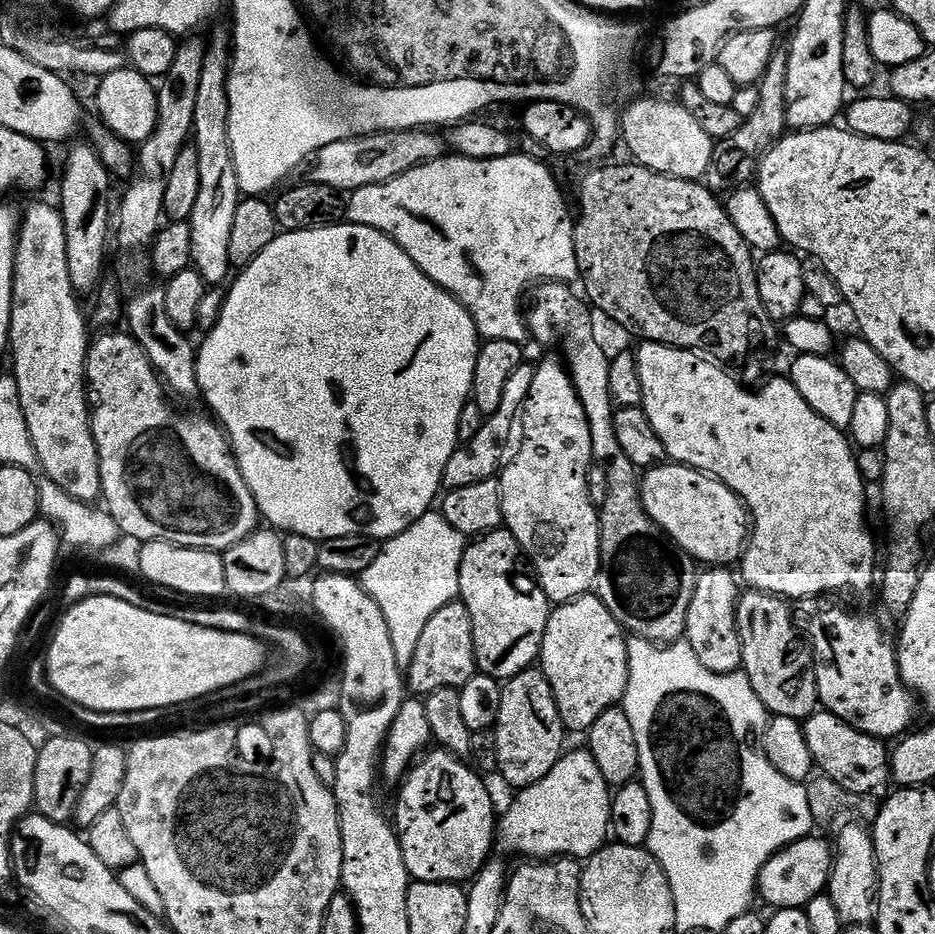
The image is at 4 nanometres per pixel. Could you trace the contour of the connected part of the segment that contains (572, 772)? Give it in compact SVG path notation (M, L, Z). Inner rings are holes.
M580 746L571 752L565 751L538 778L538 782L527 784L515 793L516 797L508 804L508 809L498 816L498 844L508 852L521 852L524 858L587 858L603 848L610 836L608 826L608 801L610 785L602 778L598 762L588 752L587 747Z

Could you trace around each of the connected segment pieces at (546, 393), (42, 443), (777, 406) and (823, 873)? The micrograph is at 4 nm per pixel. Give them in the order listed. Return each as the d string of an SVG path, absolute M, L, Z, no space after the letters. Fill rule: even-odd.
M556 360L533 367L530 394L518 417L520 449L498 473L503 527L517 540L535 580L553 605L591 593L600 569L600 513L586 494L586 470L592 464L590 426L586 426L586 414L582 414L582 402L578 402L567 367Z
M32 204L22 212L18 220L8 327L7 351L12 352L10 375L16 380L18 402L43 475L75 499L92 502L100 496L100 463L92 433L84 378L84 357L88 354L90 336L84 333L84 316L80 313L80 304L76 301L78 294L71 286L67 270L63 218L51 206Z
M649 340L649 341L647 341L647 342L644 342L644 343L641 343L641 344L640 344L640 345L639 345L639 346L640 346L640 347L641 347L641 348L640 348L640 349L638 349L638 350L637 350L637 349L635 349L635 352L634 352L634 355L635 355L635 357L636 357L636 365L637 365L637 366L638 366L638 382L642 382L642 398L641 398L641 399L640 399L640 402L639 402L639 407L641 407L641 408L643 408L643 410L644 410L644 413L645 413L645 414L646 414L646 418L650 418L650 426L654 426L654 434L658 434L658 438L662 438L662 446L663 446L663 447L664 447L664 450L665 450L665 453L667 453L667 455L668 455L668 456L669 456L669 457L671 457L671 459L672 459L672 460L673 460L673 461L675 461L675 463L677 463L677 464L688 464L688 465L690 465L690 466L691 466L691 467L692 467L692 468L696 468L696 469L697 469L697 470L699 470L699 471L700 471L700 472L702 472L702 473L705 473L705 474L707 474L707 475L710 475L710 476L712 476L712 477L713 477L713 478L715 478L715 479L716 479L716 480L720 480L720 481L722 481L722 482L723 482L723 484L725 484L725 486L726 486L726 487L728 487L728 488L729 488L729 490L730 490L730 491L731 491L731 492L733 492L733 494L735 494L735 496L738 496L738 497L739 497L739 498L740 498L740 500L741 500L741 502L742 502L742 503L744 503L744 507L745 507L745 508L747 508L747 509L748 509L748 515L749 515L749 517L750 517L750 531L749 531L749 533L748 533L748 539L747 539L747 541L746 541L746 543L745 543L745 546L744 546L744 550L743 550L743 553L742 553L742 555L741 555L741 557L740 557L740 559L739 559L739 561L738 561L738 567L740 567L740 572L741 572L741 573L740 573L740 572L739 572L739 575L740 575L740 576L741 576L741 577L742 577L742 580L743 580L743 576L742 576L742 575L744 575L744 580L745 580L745 582L746 582L746 583L748 583L748 584L745 584L745 585L747 585L747 587L748 587L748 588L749 588L749 589L752 589L752 590L755 590L755 591L757 591L757 592L770 592L770 593L772 593L772 595L773 595L773 596L782 596L782 597L785 597L785 598L799 598L799 597L802 597L802 596L820 596L820 595L821 595L821 594L832 594L832 593L828 593L828 592L836 592L836 591L838 591L838 590L839 590L839 588L868 588L868 587L870 587L870 586L871 586L871 584L872 584L872 587L873 587L873 584L874 584L874 573L875 573L875 572L876 572L876 571L877 571L877 568L878 568L878 556L877 556L877 560L876 560L876 544L875 544L875 542L874 542L874 541L872 541L872 536L871 536L871 534L870 534L870 533L868 533L868 524L867 524L867 522L866 522L866 521L864 521L864 488L866 488L866 482L865 482L865 480L864 480L864 479L863 479L863 478L862 478L862 477L861 477L861 476L860 476L860 471L859 471L859 470L858 470L858 466L857 466L857 465L856 465L856 457L855 457L855 455L854 455L854 448L853 448L853 445L852 445L852 444L851 444L851 443L850 443L850 440L849 440L849 437L848 437L848 436L847 436L847 435L845 435L845 433L844 433L844 432L843 432L843 431L841 431L841 429L839 429L839 428L836 428L836 427L835 427L835 426L834 426L834 425L832 425L832 424L831 424L831 423L830 423L830 422L826 422L826 418L822 418L822 414L818 414L818 413L817 413L817 412L816 412L816 411L814 411L814 409L813 409L813 408L811 408L811 407L810 407L810 406L809 406L809 405L808 405L808 403L807 403L807 402L806 402L806 398L802 398L802 394L798 394L798 390L797 390L797 389L796 389L796 388L795 388L795 387L794 387L794 386L793 386L793 384L792 384L792 382L791 382L791 380L789 380L789 379L787 379L787 378L785 378L785 377L784 377L784 376L783 376L783 375L780 375L780 376L781 376L781 377L780 377L780 376L776 376L776 377L774 377L774 378L773 378L773 380L768 380L768 381L766 381L766 382L765 382L765 384L764 384L764 385L762 385L762 386L761 386L761 388L760 388L760 389L758 389L758 390L757 390L757 392L751 392L751 390L750 390L750 389L748 389L748 388L743 388L743 386L742 386L742 385L740 385L740 384L739 384L739 382L738 382L738 381L736 381L736 380L735 380L735 378L734 378L734 377L732 377L732 376L731 376L731 374L730 374L730 373L728 373L728 372L727 372L727 370L726 370L726 369L724 369L724 368L727 368L727 367L724 367L724 366L721 366L721 365L720 365L720 364L719 364L719 363L717 363L717 361L716 361L716 360L715 360L715 359L712 359L712 358L705 358L705 357L704 357L704 356L703 356L703 355L701 355L701 353L700 353L700 352L699 352L699 351L696 351L696 350L693 350L693 349L690 349L690 348L675 348L675 347L674 347L674 346L670 346L670 345L669 345L669 344L659 344L659 343L658 343L658 342L654 342L654 341L653 341L653 340Z
M815 834L802 836L800 839L787 844L771 856L760 867L758 877L758 896L766 903L777 908L803 908L810 898L821 895L825 891L828 874L832 870L832 857L834 848L831 843L819 840Z

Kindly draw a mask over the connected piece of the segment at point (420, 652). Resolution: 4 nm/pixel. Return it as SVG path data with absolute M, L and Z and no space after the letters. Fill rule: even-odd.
M457 598L434 610L418 634L418 646L406 665L406 688L412 694L427 694L440 687L455 688L464 684L477 671L474 642L471 636L470 614L462 600Z

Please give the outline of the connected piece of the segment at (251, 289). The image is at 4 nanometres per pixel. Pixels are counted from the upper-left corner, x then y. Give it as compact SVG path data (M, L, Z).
M337 222L335 224L327 224L321 228L315 228L314 230L281 231L269 242L266 250L262 250L262 254L258 254L258 258L254 258L249 264L243 265L237 272L240 273L237 274L236 281L232 285L230 285L231 283L227 285L220 316L214 322L213 328L203 333L202 338L204 338L204 341L198 344L196 348L196 386L199 395L201 397L204 395L205 402L212 407L210 409L211 415L218 421L224 435L228 438L229 444L232 445L232 453L238 462L238 470L254 498L257 513L263 519L265 516L269 520L265 521L273 529L306 534L310 538L317 540L317 542L326 538L338 538L338 534L362 534L383 542L389 536L406 530L406 526L410 526L410 522L414 522L424 512L429 511L433 507L434 501L442 488L442 477L446 462L458 446L456 439L458 414L462 414L462 406L469 403L476 356L480 352L482 343L482 337L474 326L474 318L470 318L470 314L466 310L466 306L462 306L462 302L458 302L445 288L438 286L426 274L422 274L422 270L418 270L418 266L391 238L370 226L362 226L361 224Z

